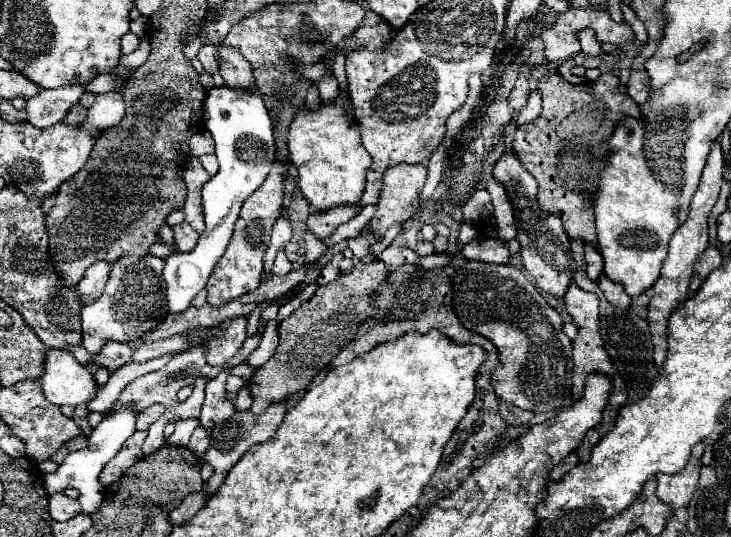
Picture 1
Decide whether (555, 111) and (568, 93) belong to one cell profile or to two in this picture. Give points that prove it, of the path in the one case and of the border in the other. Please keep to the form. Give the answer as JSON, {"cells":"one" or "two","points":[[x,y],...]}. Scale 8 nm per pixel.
{"cells":"one","points":[[561,102]]}

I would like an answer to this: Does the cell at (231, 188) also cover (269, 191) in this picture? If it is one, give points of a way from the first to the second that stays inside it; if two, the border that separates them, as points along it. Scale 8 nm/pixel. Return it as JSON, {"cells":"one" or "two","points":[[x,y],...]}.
{"cells":"two","points":[[216,266],[230,243],[230,238],[232,237],[232,232],[244,200],[262,185],[266,176],[269,176],[275,158]]}

